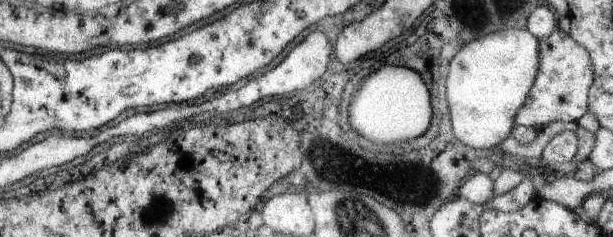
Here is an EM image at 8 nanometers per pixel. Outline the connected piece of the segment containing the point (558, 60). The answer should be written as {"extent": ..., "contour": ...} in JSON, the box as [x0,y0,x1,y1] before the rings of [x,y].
{"extent":[513,28,593,132],"contour":[[[558,28],[541,38],[537,46],[539,68],[533,78],[525,102],[517,108],[513,126],[529,126],[536,132],[545,125],[561,121],[576,122],[587,112],[588,90],[593,82],[593,64],[584,48]]]}

